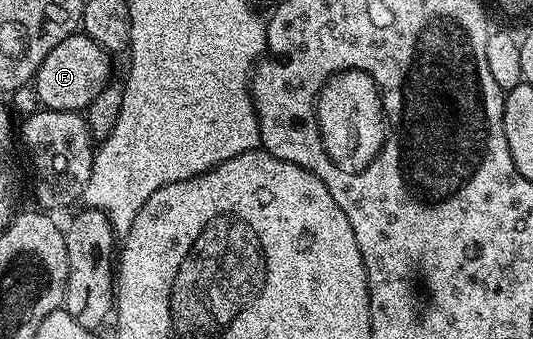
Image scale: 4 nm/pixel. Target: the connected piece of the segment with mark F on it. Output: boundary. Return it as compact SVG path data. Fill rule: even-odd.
M82 34L65 38L65 42L57 42L33 77L33 89L41 102L39 104L53 111L82 113L112 79L110 59L112 57L107 49Z

